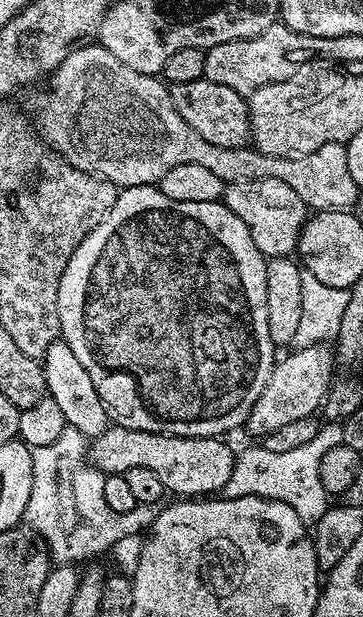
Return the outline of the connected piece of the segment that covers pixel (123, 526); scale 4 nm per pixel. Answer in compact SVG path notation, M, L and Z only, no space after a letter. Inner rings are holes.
M73 429L64 430L52 445L33 448L32 457L32 493L28 497L28 509L24 520L25 526L41 542L46 544L51 560L58 565L74 565L77 559L88 559L92 555L102 555L109 547L117 545L129 535L141 536L146 528L146 515L117 515L108 509L104 501L103 474L88 462L87 436Z

